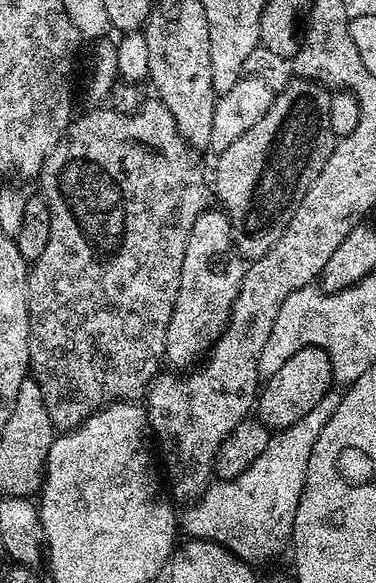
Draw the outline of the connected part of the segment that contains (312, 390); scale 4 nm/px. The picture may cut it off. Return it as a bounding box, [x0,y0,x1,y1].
[254,346,333,431]

